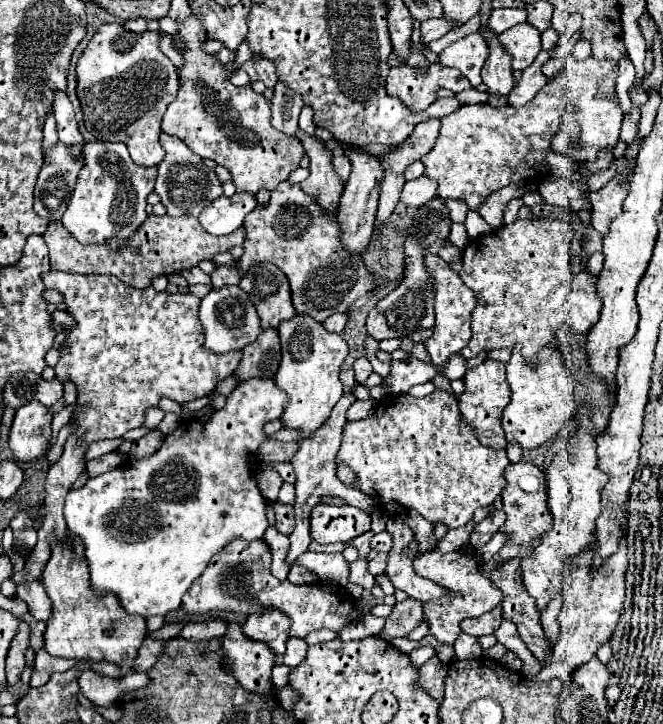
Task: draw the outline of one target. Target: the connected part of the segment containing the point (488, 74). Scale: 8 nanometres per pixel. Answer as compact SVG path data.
M484 28L484 36L490 44L490 56L482 68L482 82L486 84L486 92L494 96L508 96L512 90L512 68L510 68L510 56L498 46L496 34L492 34L488 28Z

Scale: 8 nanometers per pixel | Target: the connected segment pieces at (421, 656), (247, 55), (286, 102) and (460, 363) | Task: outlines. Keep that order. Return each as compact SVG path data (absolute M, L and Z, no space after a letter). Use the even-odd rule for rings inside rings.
M420 646L420 648L412 650L412 652L408 652L410 662L412 662L416 668L420 668L424 662L428 662L434 654L436 654L436 650L434 650L432 646Z
M245 40L237 48L236 53L236 60L233 63L226 64L227 71L232 72L238 69L242 64L244 64L252 57L252 52L250 52L250 48Z
M276 84L272 98L272 126L288 136L296 136L302 106L304 102L300 96L296 96L296 92L288 90L284 84Z
M460 354L450 356L450 362L446 364L444 376L450 380L456 380L456 378L464 378L464 374L466 374L466 360Z

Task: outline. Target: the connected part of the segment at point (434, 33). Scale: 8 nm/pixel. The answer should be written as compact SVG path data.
M432 18L432 20L426 20L426 22L422 22L422 26L420 26L422 42L424 42L424 44L430 44L432 40L442 38L450 28L452 28L452 24L450 24L450 20L446 20L446 18Z

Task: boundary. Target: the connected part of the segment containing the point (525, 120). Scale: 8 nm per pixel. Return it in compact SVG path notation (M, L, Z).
M608 58L566 62L560 76L550 80L524 108L492 108L490 104L474 104L460 106L450 116L444 116L440 120L442 126L434 148L420 158L426 166L426 176L438 182L436 194L450 200L466 200L470 210L476 210L486 196L512 182L540 184L544 178L550 176L544 156L546 152L550 152L550 142L560 126L560 114L564 112L568 102L580 108L576 118L580 122L582 136L580 148L574 152L574 160L594 160L600 148L614 146L624 116L618 104L618 96L606 100L596 98L596 74L608 74L612 68L614 62Z

